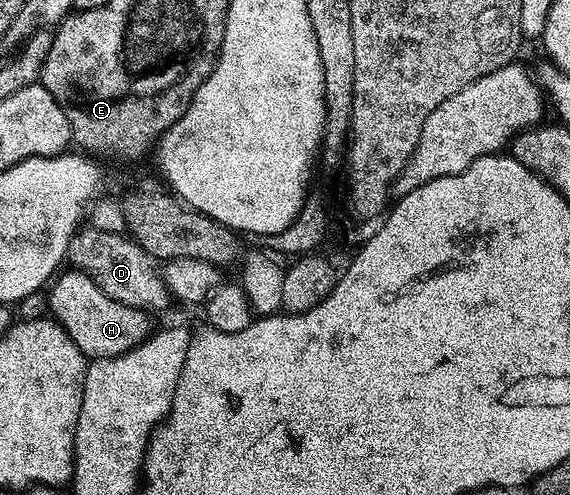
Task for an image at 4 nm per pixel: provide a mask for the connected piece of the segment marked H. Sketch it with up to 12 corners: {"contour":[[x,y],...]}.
{"contour":[[61,271],[47,295],[85,358],[121,356],[152,335],[145,309]]}

